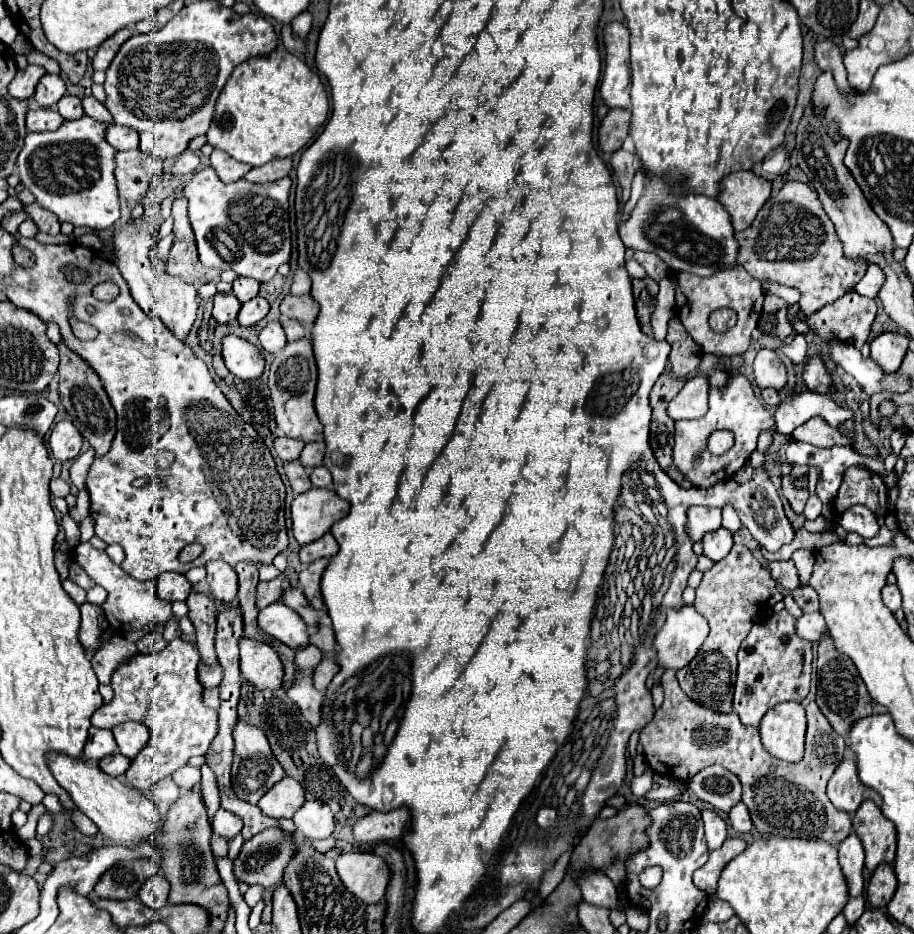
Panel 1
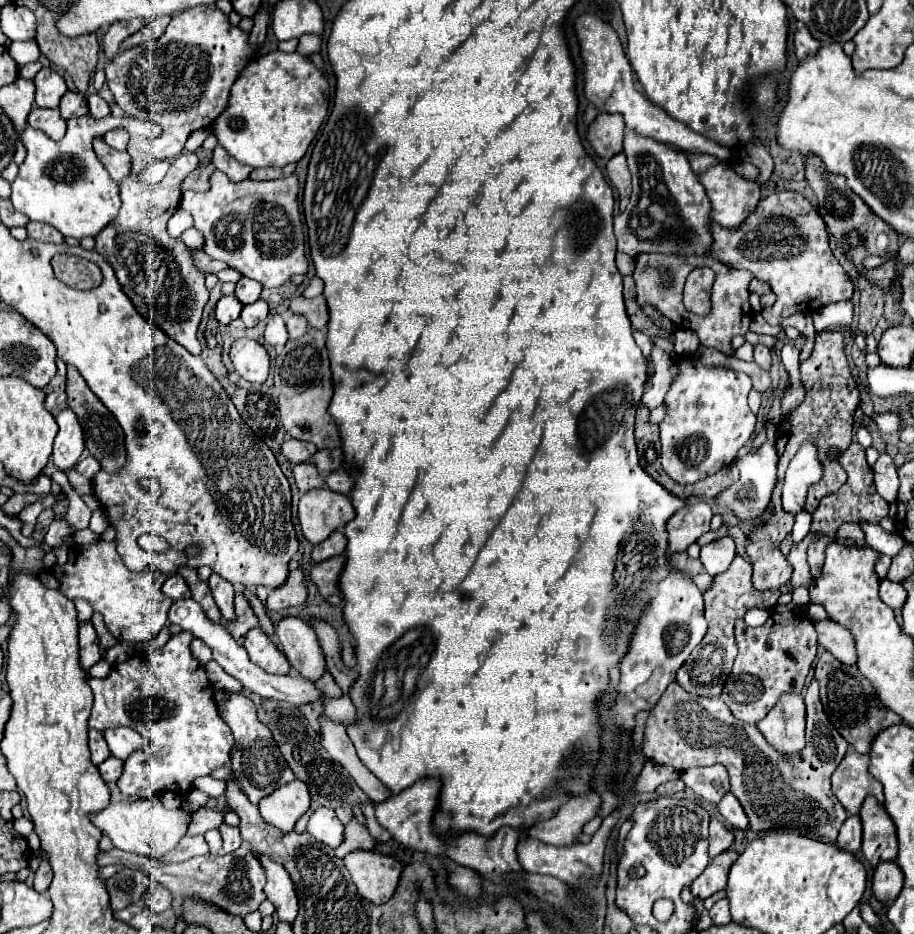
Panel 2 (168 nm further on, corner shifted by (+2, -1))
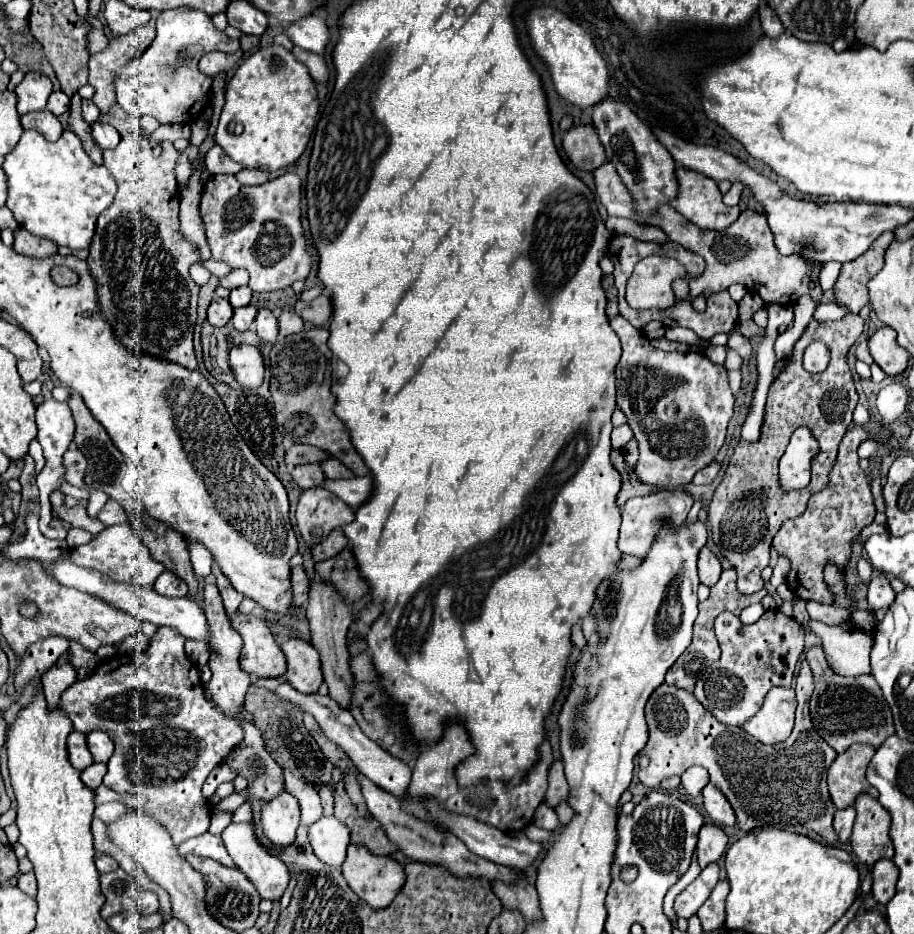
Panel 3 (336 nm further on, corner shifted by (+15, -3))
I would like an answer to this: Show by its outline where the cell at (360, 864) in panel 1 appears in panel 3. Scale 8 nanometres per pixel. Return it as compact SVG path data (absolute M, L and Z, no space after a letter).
M360 844L348 846L348 856L346 856L346 862L342 864L342 874L346 882L350 884L350 888L360 898L364 898L364 902L370 904L372 908L386 908L402 890L404 880L406 880L402 864L398 864L390 856L376 856L366 846L360 846Z

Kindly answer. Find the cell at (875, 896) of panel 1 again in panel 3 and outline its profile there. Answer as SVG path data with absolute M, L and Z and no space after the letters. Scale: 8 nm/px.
M878 860L874 864L874 886L872 886L872 896L878 904L888 904L892 896L896 894L896 882L898 882L898 868L892 860Z

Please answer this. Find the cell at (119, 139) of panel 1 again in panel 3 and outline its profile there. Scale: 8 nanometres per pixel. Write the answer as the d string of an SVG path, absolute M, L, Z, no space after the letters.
M96 122L92 124L92 136L96 140L96 144L106 150L106 148L116 148L120 142L120 134L114 126L106 124L106 122Z

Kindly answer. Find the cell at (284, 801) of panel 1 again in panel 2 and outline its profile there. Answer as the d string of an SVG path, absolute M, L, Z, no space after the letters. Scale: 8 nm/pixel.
M293 780L259 802L261 816L281 832L291 832L295 822L309 810L309 790L305 782Z

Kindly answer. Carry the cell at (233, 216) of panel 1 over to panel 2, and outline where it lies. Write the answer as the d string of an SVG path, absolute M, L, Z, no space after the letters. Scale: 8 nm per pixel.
M215 170L209 176L209 190L185 190L179 208L193 216L193 226L203 234L203 252L215 260L227 262L247 278L257 280L263 288L275 288L289 280L291 274L307 272L303 228L297 204L299 182L295 176L271 182L229 182Z

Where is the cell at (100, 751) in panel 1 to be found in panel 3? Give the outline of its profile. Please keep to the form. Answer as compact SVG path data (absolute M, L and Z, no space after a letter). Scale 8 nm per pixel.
M72 732L68 736L68 760L80 772L94 762L90 752L88 752L88 746L86 746L86 734Z

